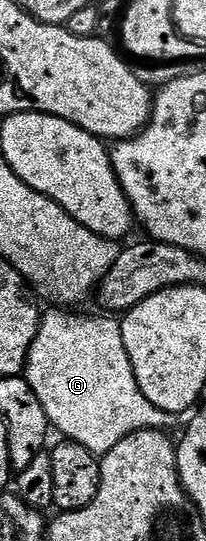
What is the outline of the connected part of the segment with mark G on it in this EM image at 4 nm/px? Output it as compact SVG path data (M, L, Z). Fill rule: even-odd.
M65 309L50 311L53 311L50 315L48 312L41 316L41 327L29 350L23 377L29 382L31 389L35 389L35 397L39 397L39 405L43 405L43 413L47 413L50 428L56 434L58 431L68 442L83 445L83 449L87 449L92 455L103 457L108 451L115 449L115 445L119 445L123 437L131 437L131 433L165 431L175 423L174 416L151 405L151 401L143 397L139 381L135 381L131 357L127 357L127 345L123 345L120 322L116 318L69 315L73 313Z

